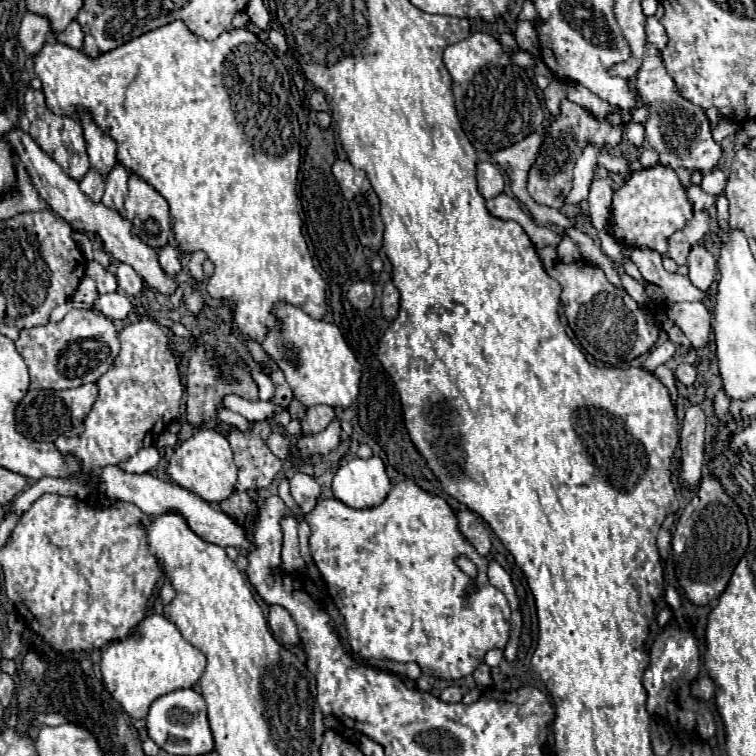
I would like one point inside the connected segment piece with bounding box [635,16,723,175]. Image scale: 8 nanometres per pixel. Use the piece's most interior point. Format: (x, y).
(677, 129)

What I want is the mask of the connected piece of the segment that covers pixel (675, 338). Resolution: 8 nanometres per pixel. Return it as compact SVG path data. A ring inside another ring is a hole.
M674 325L671 330L667 333L668 338L675 344L684 345L689 350L694 350L693 346L689 342L689 340L684 336L682 331L677 325Z

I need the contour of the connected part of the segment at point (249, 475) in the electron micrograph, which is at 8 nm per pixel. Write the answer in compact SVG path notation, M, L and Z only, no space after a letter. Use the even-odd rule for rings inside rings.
M257 421L253 423L251 433L233 431L227 435L235 455L235 465L239 469L235 485L237 491L267 487L281 471L281 459L277 459L265 445L269 433L271 425L267 421Z

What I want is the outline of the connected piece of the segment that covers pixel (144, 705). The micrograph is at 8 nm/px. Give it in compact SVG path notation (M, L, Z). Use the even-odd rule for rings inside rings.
M157 613L147 615L137 627L133 627L125 641L109 643L101 655L103 683L131 719L145 719L157 697L193 687L201 679L205 665L205 655L181 635L175 623Z

